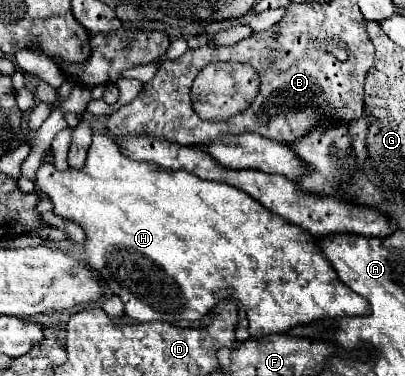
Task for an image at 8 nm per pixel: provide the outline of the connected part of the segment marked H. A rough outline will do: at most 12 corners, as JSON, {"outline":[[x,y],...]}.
{"outline":[[93,135],[41,163],[137,321],[367,315],[303,229]]}

